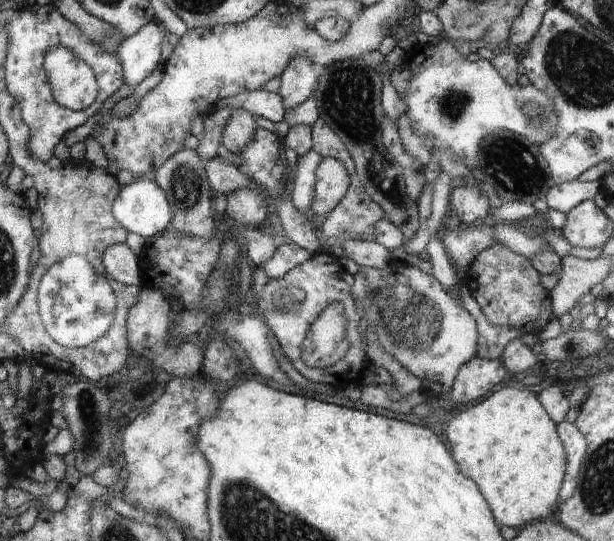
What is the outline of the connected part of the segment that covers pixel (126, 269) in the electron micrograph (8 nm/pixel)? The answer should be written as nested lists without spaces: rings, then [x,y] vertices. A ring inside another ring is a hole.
[[[126,243],[107,247],[103,253],[103,265],[112,279],[124,285],[142,288],[140,263],[137,255]]]

